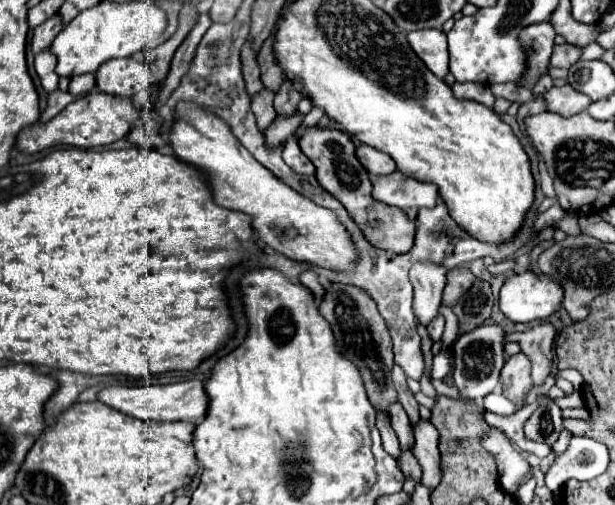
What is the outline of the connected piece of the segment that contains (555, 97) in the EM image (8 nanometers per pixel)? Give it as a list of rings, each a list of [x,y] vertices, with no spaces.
[[[570,85],[564,87],[552,87],[548,93],[544,93],[544,99],[548,103],[548,111],[560,113],[562,117],[572,117],[588,109],[592,99],[588,95],[582,95],[574,91]]]

